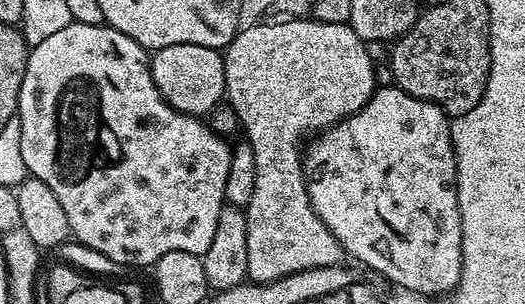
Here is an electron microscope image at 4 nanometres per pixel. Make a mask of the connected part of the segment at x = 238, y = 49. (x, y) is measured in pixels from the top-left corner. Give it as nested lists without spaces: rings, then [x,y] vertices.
[[[314,18],[276,19],[272,24],[258,22],[240,27],[239,33],[233,38],[233,42],[223,52],[223,69],[225,70],[225,86],[227,87],[225,100],[237,114],[242,135],[247,135],[244,136],[246,143],[253,146],[253,158],[257,162],[257,186],[253,186],[253,198],[248,202],[245,209],[247,213],[247,233],[249,234],[247,280],[253,284],[268,284],[274,280],[285,278],[289,274],[297,274],[301,270],[333,266],[344,259],[345,253],[342,246],[337,242],[337,238],[333,238],[329,226],[325,226],[325,222],[321,222],[321,218],[315,213],[309,202],[307,173],[303,166],[304,153],[301,151],[301,145],[304,143],[303,135],[306,132],[312,131],[311,133],[314,133],[316,130],[326,130],[333,124],[340,124],[342,120],[347,119],[357,110],[361,110],[361,106],[365,106],[365,102],[369,102],[369,98],[374,94],[377,87],[377,81],[375,81],[376,61],[371,60],[369,54],[366,53],[364,40],[353,31],[350,23],[330,24]]]

